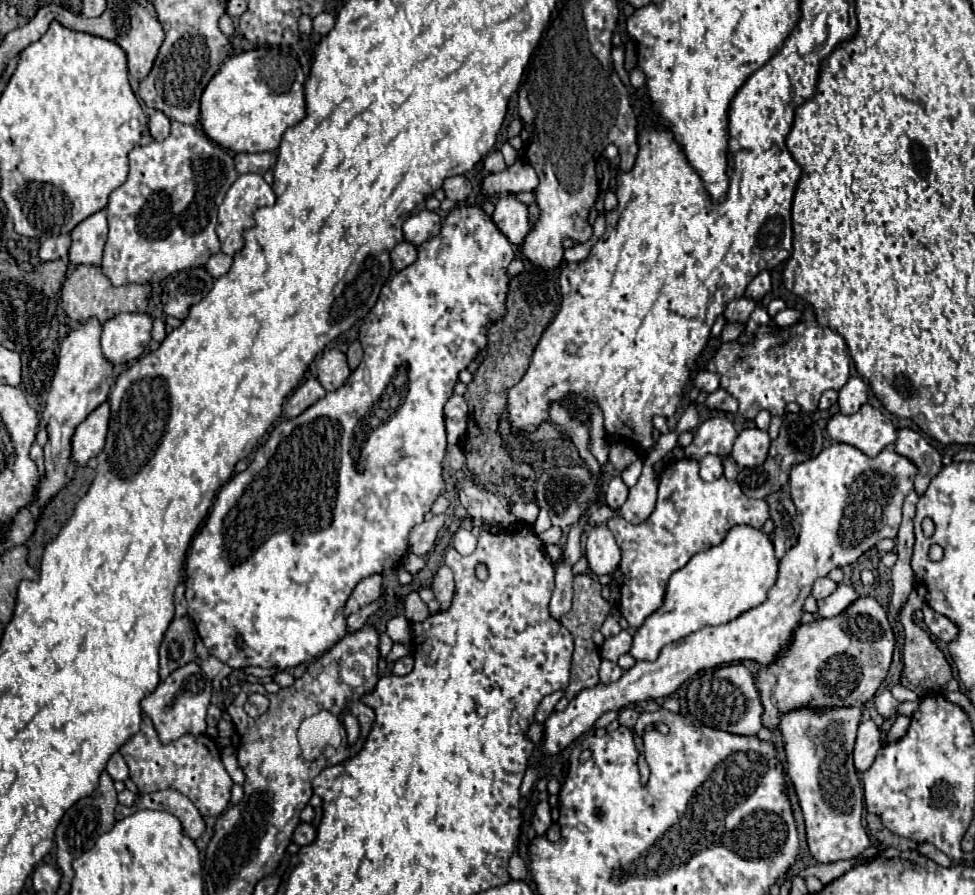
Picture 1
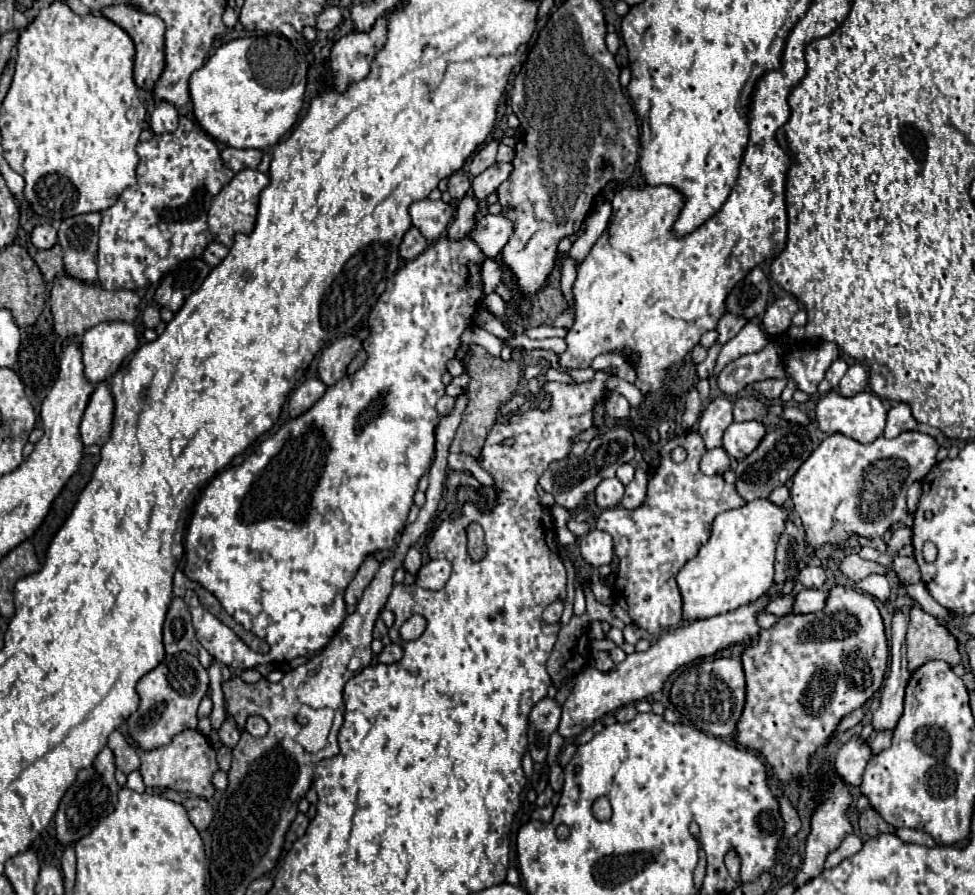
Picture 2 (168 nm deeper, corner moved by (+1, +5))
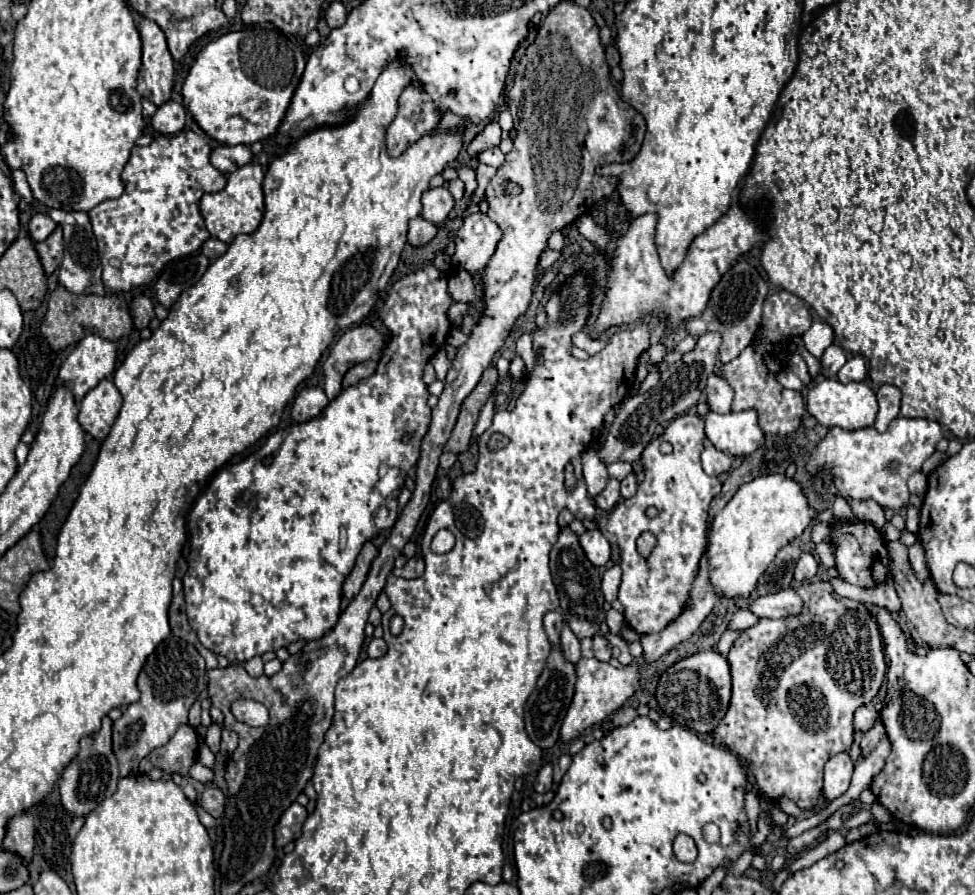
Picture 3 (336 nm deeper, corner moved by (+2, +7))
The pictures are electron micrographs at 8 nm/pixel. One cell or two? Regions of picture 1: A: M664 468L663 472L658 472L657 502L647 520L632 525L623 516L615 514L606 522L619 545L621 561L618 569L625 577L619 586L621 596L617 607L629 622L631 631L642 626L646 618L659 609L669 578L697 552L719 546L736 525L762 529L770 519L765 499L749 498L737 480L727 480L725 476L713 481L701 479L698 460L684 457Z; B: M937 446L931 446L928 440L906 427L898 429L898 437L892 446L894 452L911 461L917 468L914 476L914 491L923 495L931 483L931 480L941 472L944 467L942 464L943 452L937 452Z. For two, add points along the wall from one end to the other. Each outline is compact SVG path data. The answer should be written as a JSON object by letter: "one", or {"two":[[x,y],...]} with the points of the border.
{"A":"one","B":"one"}

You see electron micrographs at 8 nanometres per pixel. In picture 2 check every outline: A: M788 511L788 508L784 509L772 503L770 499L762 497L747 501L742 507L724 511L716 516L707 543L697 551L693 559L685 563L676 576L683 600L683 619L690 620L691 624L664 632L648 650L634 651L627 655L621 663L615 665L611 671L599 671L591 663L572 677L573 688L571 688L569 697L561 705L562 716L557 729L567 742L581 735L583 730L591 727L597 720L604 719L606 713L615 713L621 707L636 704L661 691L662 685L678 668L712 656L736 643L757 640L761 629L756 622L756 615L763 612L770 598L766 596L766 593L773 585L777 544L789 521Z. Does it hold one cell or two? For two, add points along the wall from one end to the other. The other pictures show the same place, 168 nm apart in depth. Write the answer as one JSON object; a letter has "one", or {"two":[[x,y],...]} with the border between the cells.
{"A":{"two":[[765,596],[725,613],[691,621]]}}

